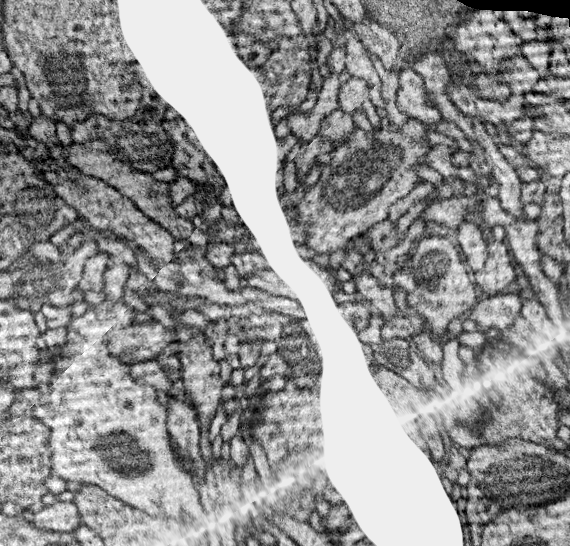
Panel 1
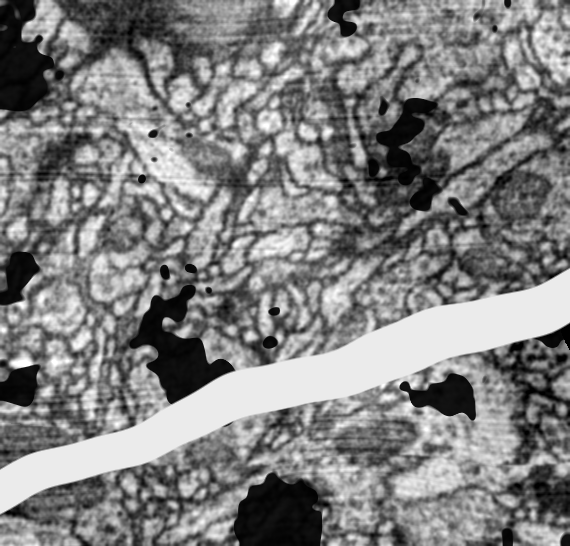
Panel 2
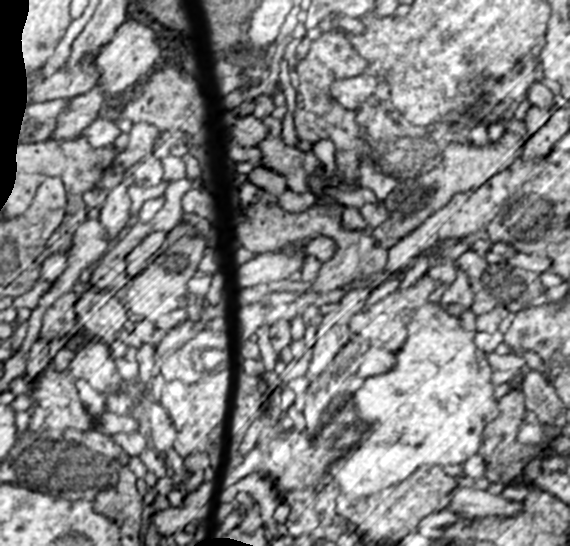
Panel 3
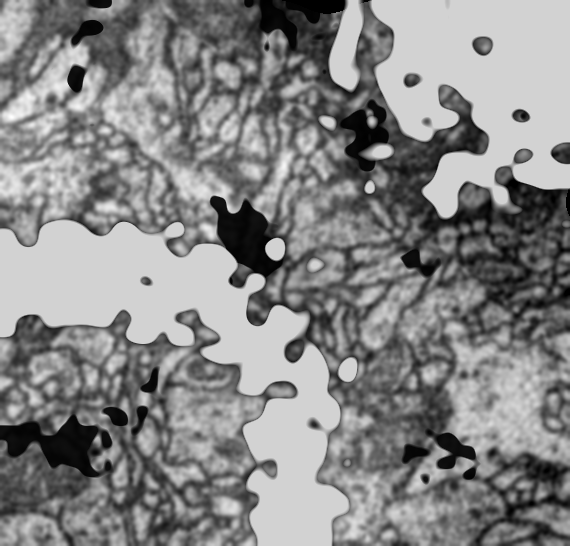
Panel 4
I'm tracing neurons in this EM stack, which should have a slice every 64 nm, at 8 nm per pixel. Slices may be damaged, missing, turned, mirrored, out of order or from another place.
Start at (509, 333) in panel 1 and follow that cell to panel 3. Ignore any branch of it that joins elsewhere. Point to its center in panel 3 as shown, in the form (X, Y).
(60, 322)

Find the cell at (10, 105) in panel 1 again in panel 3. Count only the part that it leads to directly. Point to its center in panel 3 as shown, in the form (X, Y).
(543, 98)

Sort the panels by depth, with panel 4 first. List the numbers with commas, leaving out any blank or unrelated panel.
4, 2, 3, 1

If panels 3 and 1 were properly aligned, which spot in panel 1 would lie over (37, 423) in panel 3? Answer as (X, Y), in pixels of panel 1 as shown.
(548, 437)

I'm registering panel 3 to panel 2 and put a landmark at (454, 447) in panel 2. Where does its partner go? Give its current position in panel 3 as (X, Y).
(439, 428)

